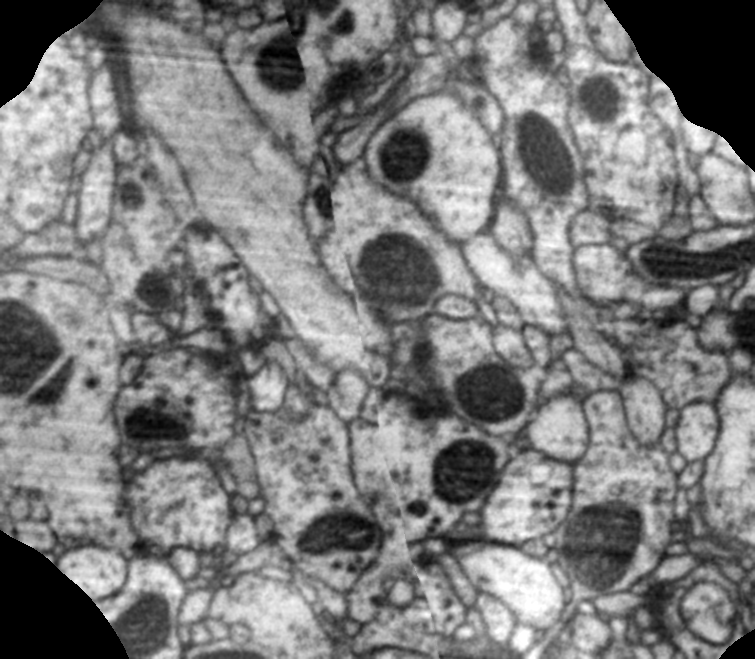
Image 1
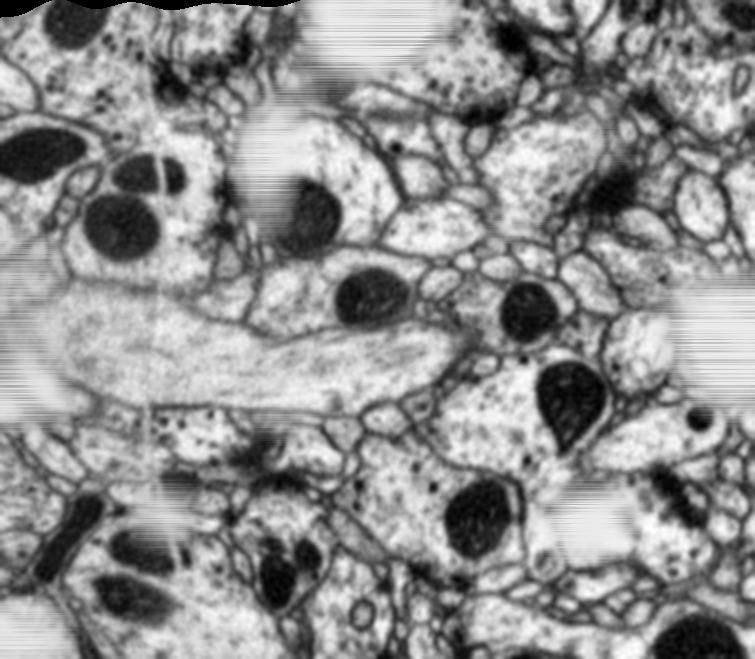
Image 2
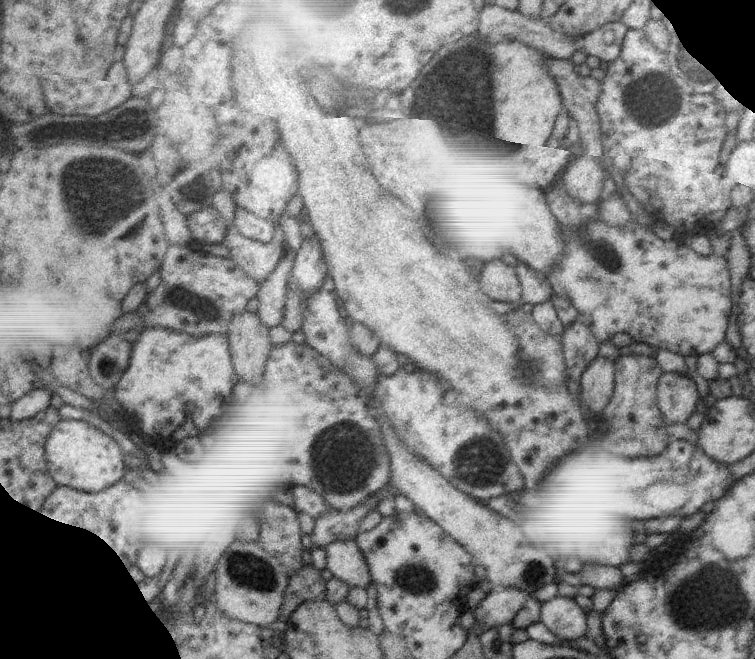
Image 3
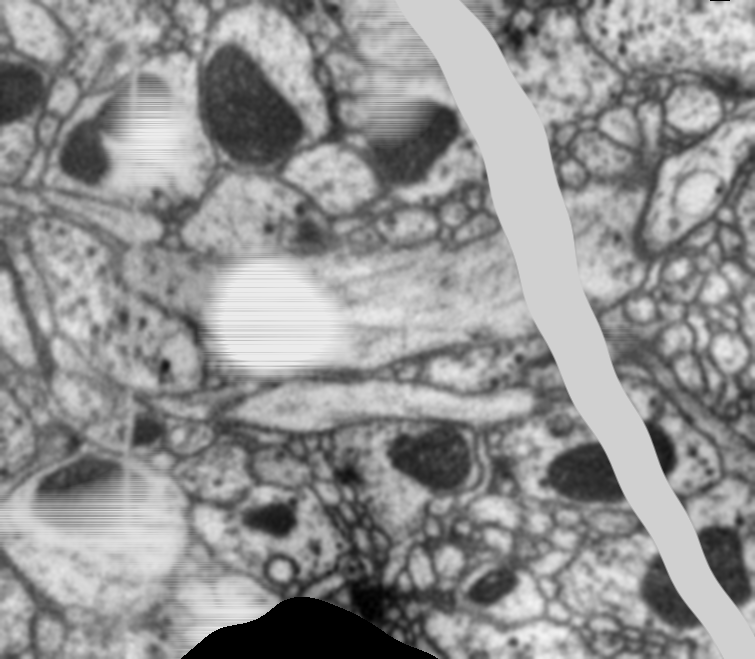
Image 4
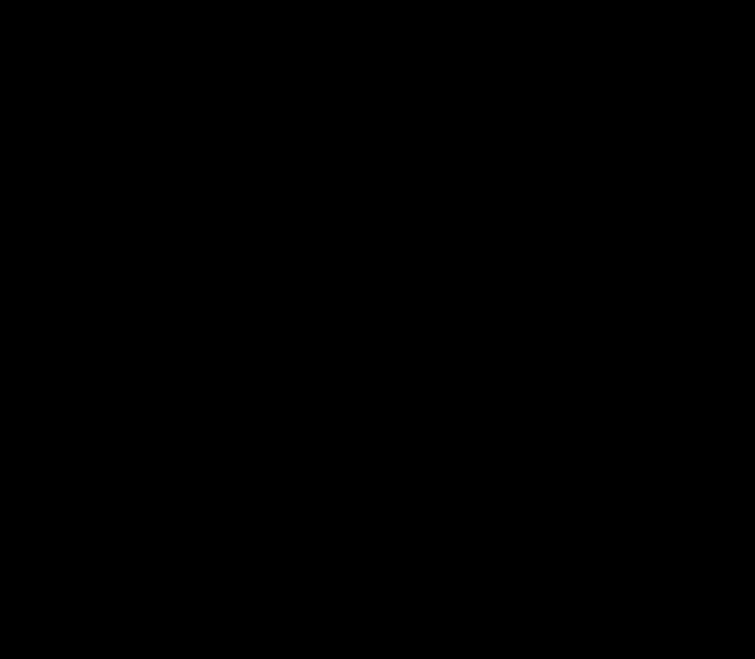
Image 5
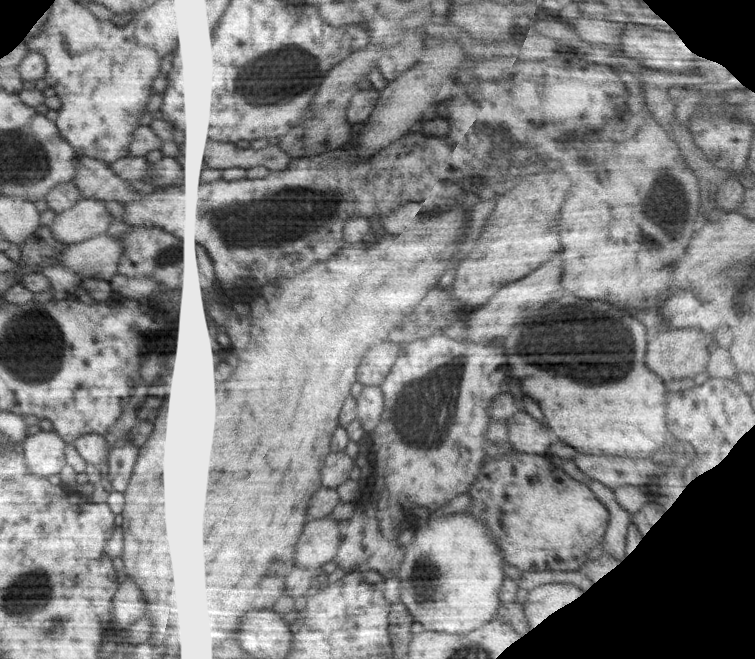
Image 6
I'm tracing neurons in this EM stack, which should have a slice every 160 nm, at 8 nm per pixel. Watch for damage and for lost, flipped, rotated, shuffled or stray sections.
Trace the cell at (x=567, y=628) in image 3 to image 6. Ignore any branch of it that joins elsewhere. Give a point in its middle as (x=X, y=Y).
(x=43, y=452)

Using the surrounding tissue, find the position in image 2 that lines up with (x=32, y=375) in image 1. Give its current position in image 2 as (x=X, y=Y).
(x=174, y=610)

